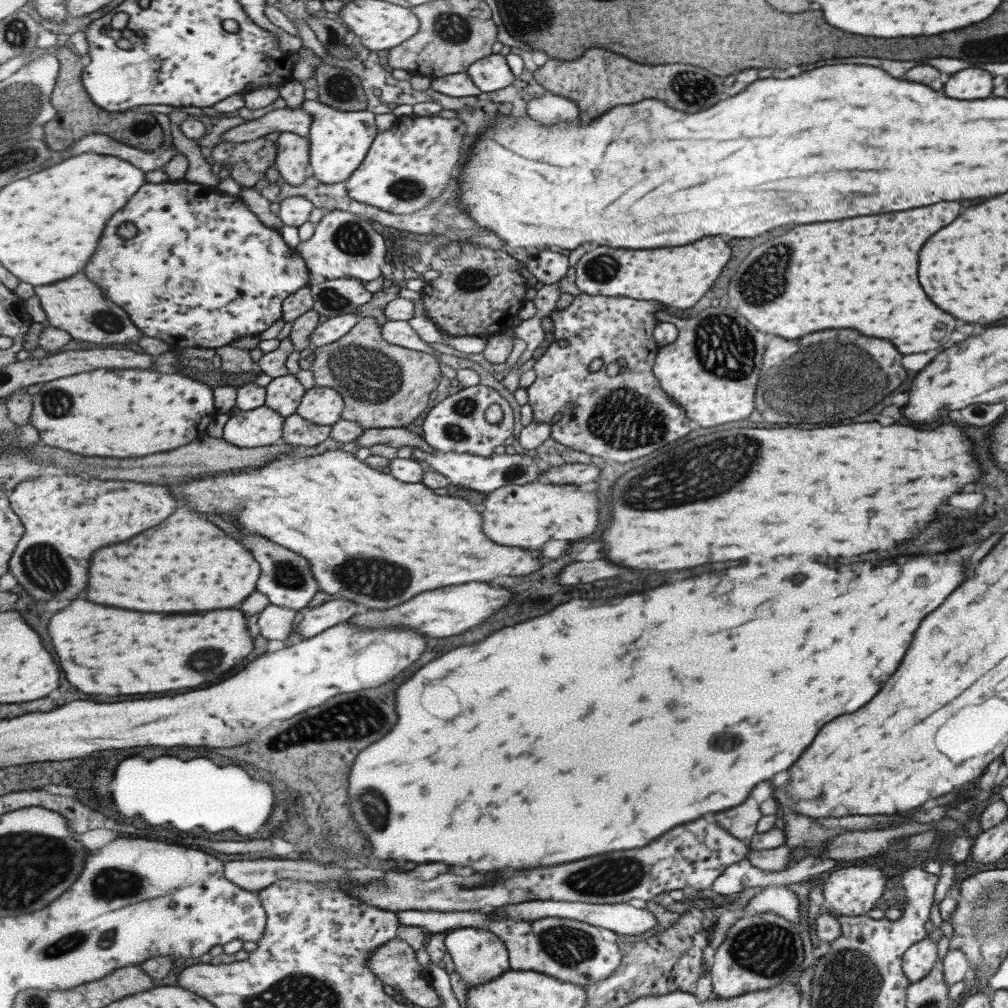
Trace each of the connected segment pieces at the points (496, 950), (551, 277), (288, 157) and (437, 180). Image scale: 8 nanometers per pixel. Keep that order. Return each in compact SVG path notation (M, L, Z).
M486 927L453 929L447 932L446 946L454 963L454 970L460 975L466 988L491 982L511 969L510 950L507 949L506 941Z
M538 250L527 259L528 270L545 285L558 283L570 266L570 258L560 250Z
M285 131L279 134L277 142L278 172L285 182L293 186L301 186L309 177L307 168L310 164L310 139Z
M398 117L391 128L377 135L362 166L346 180L349 196L393 214L406 215L427 208L456 180L467 131L467 124L459 117Z

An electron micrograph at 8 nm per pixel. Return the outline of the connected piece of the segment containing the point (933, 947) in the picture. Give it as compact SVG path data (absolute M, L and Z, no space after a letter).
M925 938L910 948L902 956L902 973L906 979L913 983L921 980L937 960L937 944Z

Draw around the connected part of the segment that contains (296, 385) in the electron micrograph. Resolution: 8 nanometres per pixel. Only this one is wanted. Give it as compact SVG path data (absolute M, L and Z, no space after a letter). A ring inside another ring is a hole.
M287 374L272 379L266 386L266 392L266 405L287 418L298 414L307 388L295 378L295 375Z

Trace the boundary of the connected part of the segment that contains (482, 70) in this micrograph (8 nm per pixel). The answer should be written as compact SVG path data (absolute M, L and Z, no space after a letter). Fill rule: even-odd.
M493 53L468 68L473 82L482 92L495 92L515 82L515 74L511 72L511 66L507 64L505 57L503 54Z

